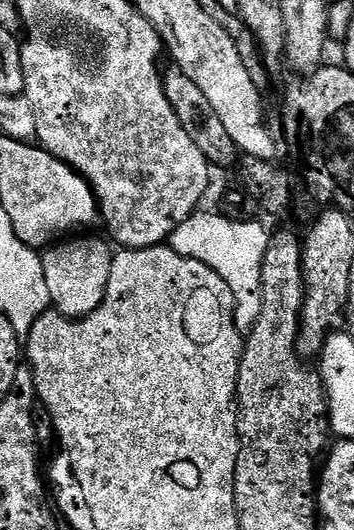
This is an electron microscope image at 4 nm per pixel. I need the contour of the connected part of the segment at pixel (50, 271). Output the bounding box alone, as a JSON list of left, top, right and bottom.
[41,235,115,319]

